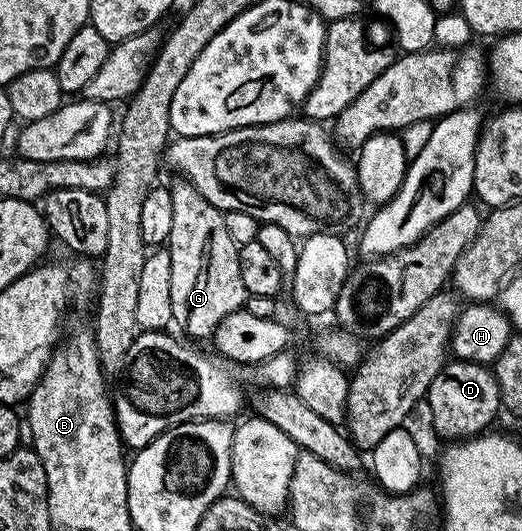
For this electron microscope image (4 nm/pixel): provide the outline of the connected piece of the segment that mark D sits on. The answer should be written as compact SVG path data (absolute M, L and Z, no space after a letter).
M451 359L444 364L425 396L425 405L431 408L431 425L439 437L448 437L448 442L462 441L477 437L490 430L495 416L501 413L499 384L494 372L488 366L472 361Z

